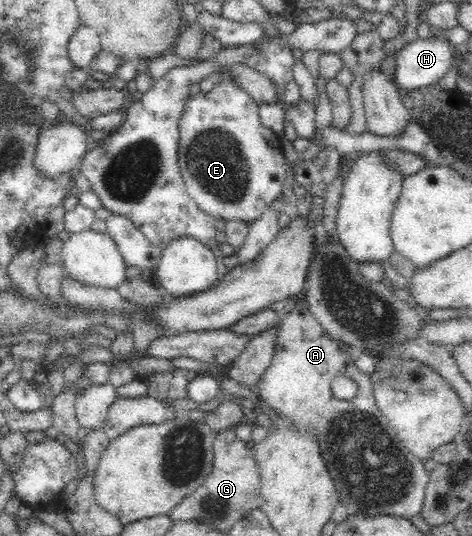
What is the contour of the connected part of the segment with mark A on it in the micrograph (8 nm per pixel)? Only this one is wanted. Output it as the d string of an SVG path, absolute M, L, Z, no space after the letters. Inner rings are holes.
M300 295L293 297L293 301L294 308L281 316L279 339L272 364L256 383L260 397L276 410L283 427L296 433L303 433L317 447L328 470L328 476L336 487L338 501L349 514L366 517L383 515L406 520L417 518L421 512L429 477L423 461L410 453L400 436L388 424L386 417L379 411L372 375L358 370L354 363L356 355L326 333L310 311L308 298ZM339 374L352 377L358 385L358 393L352 401L340 401L332 395L330 381Z

